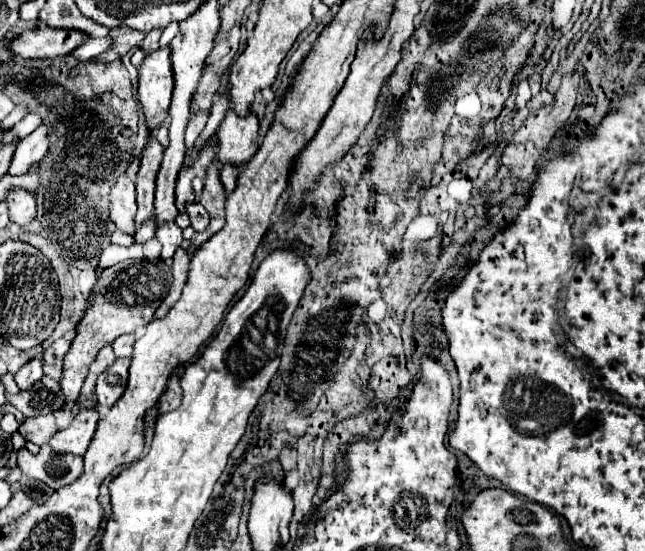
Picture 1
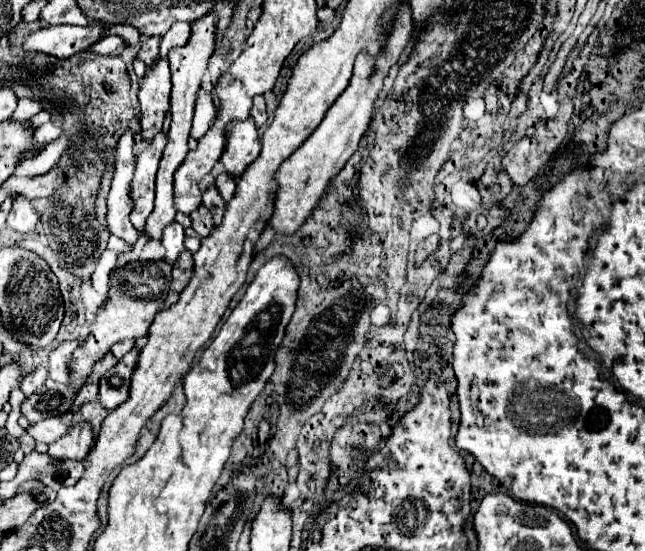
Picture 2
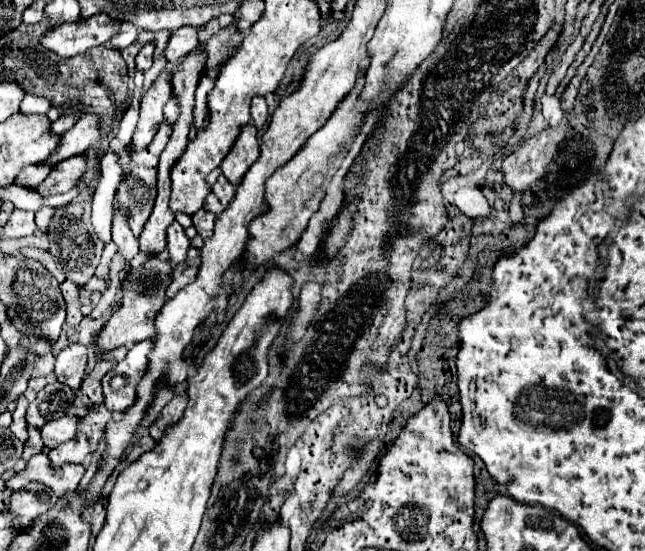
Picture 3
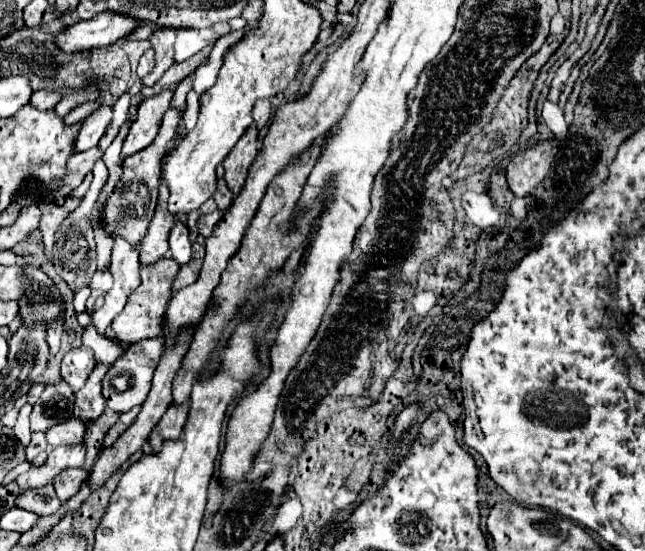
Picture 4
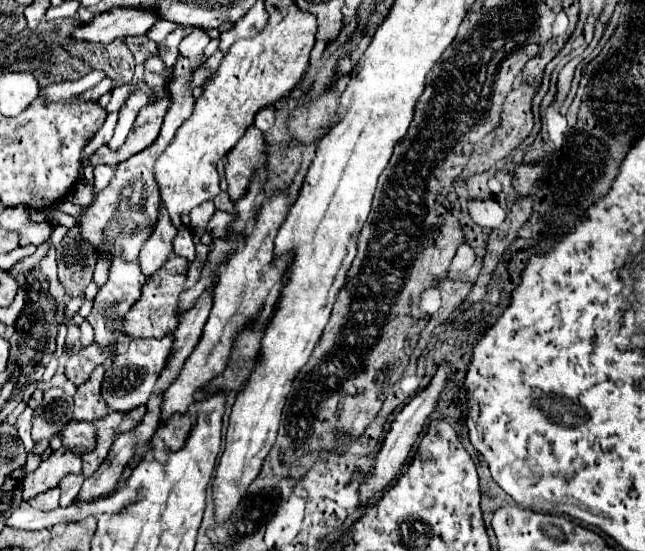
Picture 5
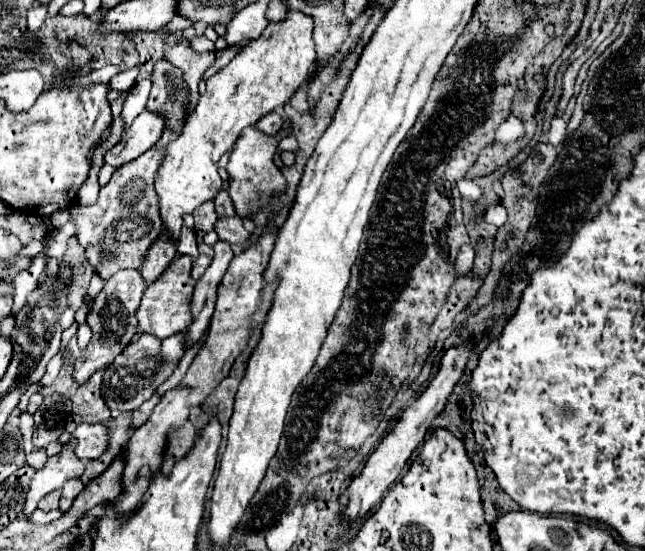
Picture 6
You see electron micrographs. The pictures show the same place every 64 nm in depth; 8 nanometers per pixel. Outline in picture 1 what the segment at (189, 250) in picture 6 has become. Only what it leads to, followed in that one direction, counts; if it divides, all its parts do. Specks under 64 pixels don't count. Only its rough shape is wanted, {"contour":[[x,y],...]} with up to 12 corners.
{"contour":[[176,222],[156,230],[162,258],[170,260],[182,244],[182,230]]}

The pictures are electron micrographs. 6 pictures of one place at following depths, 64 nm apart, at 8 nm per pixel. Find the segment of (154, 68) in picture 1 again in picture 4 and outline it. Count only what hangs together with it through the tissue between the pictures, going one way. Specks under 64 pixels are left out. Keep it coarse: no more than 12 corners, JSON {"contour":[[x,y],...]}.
{"contour":[[172,90],[140,104],[120,158],[152,144]]}

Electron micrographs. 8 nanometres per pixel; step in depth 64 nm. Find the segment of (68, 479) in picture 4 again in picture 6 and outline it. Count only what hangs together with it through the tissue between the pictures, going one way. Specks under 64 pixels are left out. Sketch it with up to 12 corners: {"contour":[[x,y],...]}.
{"contour":[[70,480],[62,488],[60,512],[66,512],[82,492],[80,480]]}

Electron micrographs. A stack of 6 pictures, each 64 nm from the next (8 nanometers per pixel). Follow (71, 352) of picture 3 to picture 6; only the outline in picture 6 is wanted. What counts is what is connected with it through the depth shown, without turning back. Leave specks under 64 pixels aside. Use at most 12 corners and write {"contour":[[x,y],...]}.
{"contour":[[138,270],[116,272],[96,296],[92,340],[74,364],[86,384],[136,336],[146,284]]}

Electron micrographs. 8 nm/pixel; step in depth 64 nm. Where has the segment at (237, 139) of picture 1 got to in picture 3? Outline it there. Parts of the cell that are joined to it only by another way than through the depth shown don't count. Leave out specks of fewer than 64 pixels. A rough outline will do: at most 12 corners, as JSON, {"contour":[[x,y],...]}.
{"contour":[[242,126],[220,164],[232,186],[242,182],[260,152],[256,126]]}

